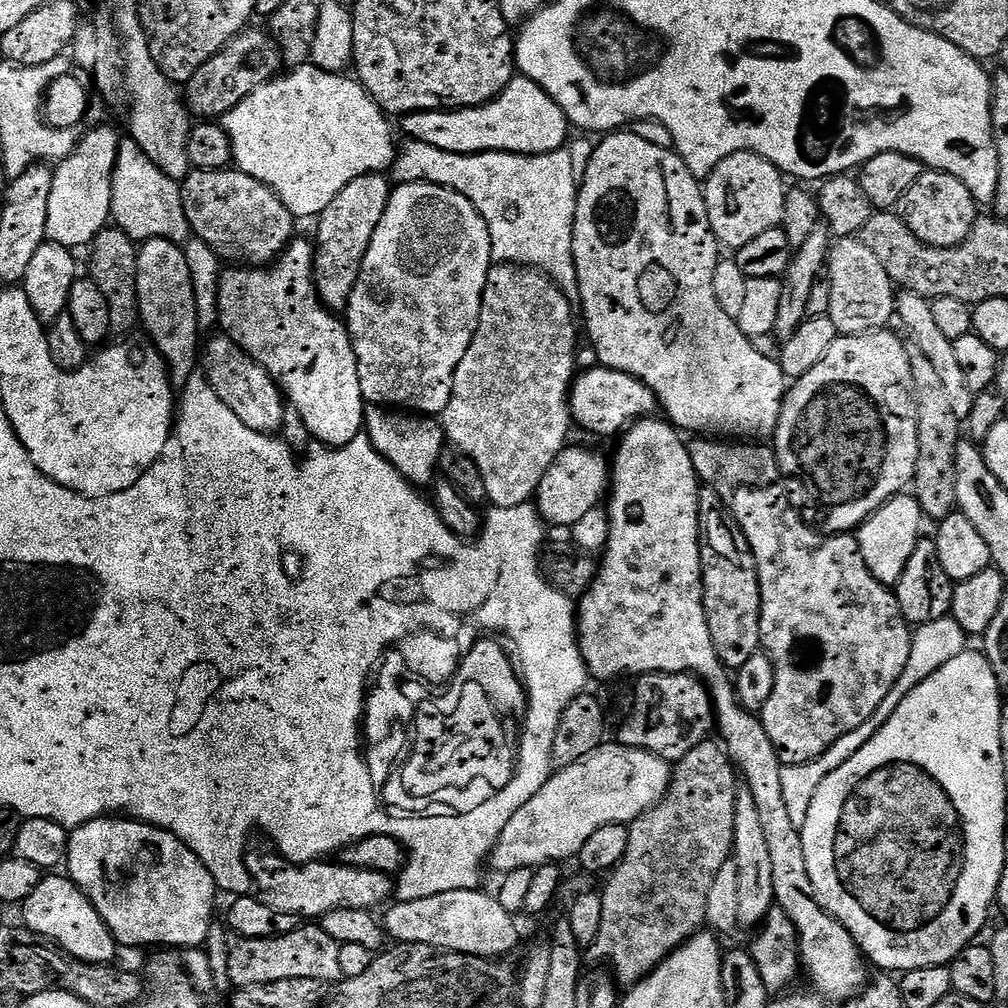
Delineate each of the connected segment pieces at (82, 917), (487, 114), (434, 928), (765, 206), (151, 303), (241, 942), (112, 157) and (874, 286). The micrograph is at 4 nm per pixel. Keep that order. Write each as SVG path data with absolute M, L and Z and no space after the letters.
M60 874L45 875L34 894L30 894L30 898L24 900L23 927L37 937L59 946L76 960L84 960L88 964L113 963L118 945L106 922L72 879L64 874L56 875Z
M523 74L513 75L503 92L489 104L439 112L409 112L403 120L405 137L458 154L516 152L520 156L541 156L561 151L567 145L564 143L570 131L568 118L558 102Z
M471 888L470 890L450 890L446 894L434 894L430 898L400 900L385 914L382 924L387 935L393 941L402 944L429 944L437 950L446 952L504 958L516 944L516 924L512 920L515 920L513 913L502 910L499 899L495 895L487 896L484 890Z
M757 152L730 154L703 181L704 201L710 214L710 226L725 249L735 250L754 242L758 234L778 228L784 222L786 206L785 173Z
M146 240L139 245L140 257L138 258L138 298L140 299L140 324L145 328L147 339L155 344L156 349L160 352L160 357L168 365L168 375L176 386L187 385L191 376L197 375L198 372L198 353L202 348L202 340L200 344L200 328L201 321L196 319L196 303L194 302L194 294L192 293L192 279L190 278L190 266L186 266L186 258L184 257L184 249L181 245L172 243L171 240Z
M308 922L305 926L297 926L293 932L287 932L281 936L270 938L246 938L245 936L233 935L229 939L230 946L230 984L233 989L245 988L246 986L258 986L266 982L278 982L290 978L314 978L315 980L339 980L342 977L342 966L338 962L338 950L340 945L330 934L326 934L323 927Z
M96 126L93 132L84 132L81 135L80 142L74 151L59 161L55 165L52 173L52 189L50 190L50 210L48 211L48 227L56 230L60 228L60 232L65 241L73 242L83 234L85 241L91 242L109 223L112 214L112 175L116 169L116 155L120 149L121 133L118 134L112 128L100 128L104 126Z
M841 237L833 243L828 253L826 279L830 284L830 304L827 316L834 322L839 335L860 336L864 332L874 332L891 325L888 323L894 320L897 293L894 291L893 282L886 274L882 262L878 262L874 250L870 250L859 240L859 237Z

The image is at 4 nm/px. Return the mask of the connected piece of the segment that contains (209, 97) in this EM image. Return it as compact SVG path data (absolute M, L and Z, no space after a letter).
M249 26L239 32L221 52L214 54L214 58L210 58L210 62L206 62L194 78L186 81L187 109L196 118L223 118L227 112L234 110L234 106L238 106L238 102L254 94L254 90L279 77L284 67L284 56L274 37L267 31L259 32L255 26Z

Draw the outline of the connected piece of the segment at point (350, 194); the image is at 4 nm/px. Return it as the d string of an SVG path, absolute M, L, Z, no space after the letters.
M378 172L354 178L350 186L342 186L334 202L330 202L318 217L320 225L314 235L316 292L320 295L321 304L334 313L340 314L347 309L350 294L354 294L354 286L358 286L358 274L362 274L362 262L366 258L366 250L370 250L370 238L374 238L374 230L378 230L382 214L386 214L392 189L389 177Z

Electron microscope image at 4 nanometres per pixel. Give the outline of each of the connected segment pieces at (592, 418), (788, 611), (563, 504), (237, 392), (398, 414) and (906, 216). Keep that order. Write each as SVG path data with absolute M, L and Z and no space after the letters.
M595 366L579 373L572 382L570 403L572 406L572 419L588 432L596 436L619 437L628 431L637 420L648 418L658 408L656 395L642 383L625 372L613 368Z
M696 438L693 440L696 441L691 441L688 444L688 453L694 462L697 476L707 487L715 490L722 498L724 505L732 511L732 517L736 519L738 526L750 542L750 550L754 554L754 562L758 566L758 582L762 598L760 630L761 633L766 634L766 648L772 657L772 664L776 667L774 694L770 694L770 699L766 701L766 706L758 715L764 723L766 734L770 734L774 746L780 753L781 765L808 763L830 750L843 735L862 726L878 710L882 700L886 698L906 669L914 633L913 625L909 624L902 614L902 606L898 606L895 591L889 585L878 582L878 578L874 578L874 574L870 574L870 570L866 566L866 558L862 558L862 550L858 546L855 535L821 534L811 523L808 525L800 517L798 509L792 508L792 500L788 497L787 490L784 489L783 482L785 483L785 481L782 479L780 464L776 461L775 451L771 447L760 448L764 446L756 442L729 442L724 438Z
M564 447L558 458L554 458L534 497L534 503L545 521L549 525L557 524L564 530L571 529L589 510L601 507L610 488L609 457L604 457L600 452L591 452L588 448L572 447Z
M216 334L203 349L202 368L218 398L226 402L226 406L230 406L230 410L234 410L234 414L238 414L238 418L250 426L250 430L269 434L281 431L286 397L274 377L265 368L258 366L258 362L254 362L254 358L250 358L242 346L238 346L229 336Z
M368 406L364 410L366 435L413 486L431 485L437 479L440 458L446 452L444 425L439 419L408 410L389 410L384 406Z
M925 170L922 178L918 178L918 182L914 182L914 186L910 186L910 190L906 190L906 194L901 198L898 214L923 244L929 244L935 248L949 248L963 244L964 239L971 234L978 219L978 205L970 190L966 190L966 186L958 182L958 178L954 178L949 172Z

